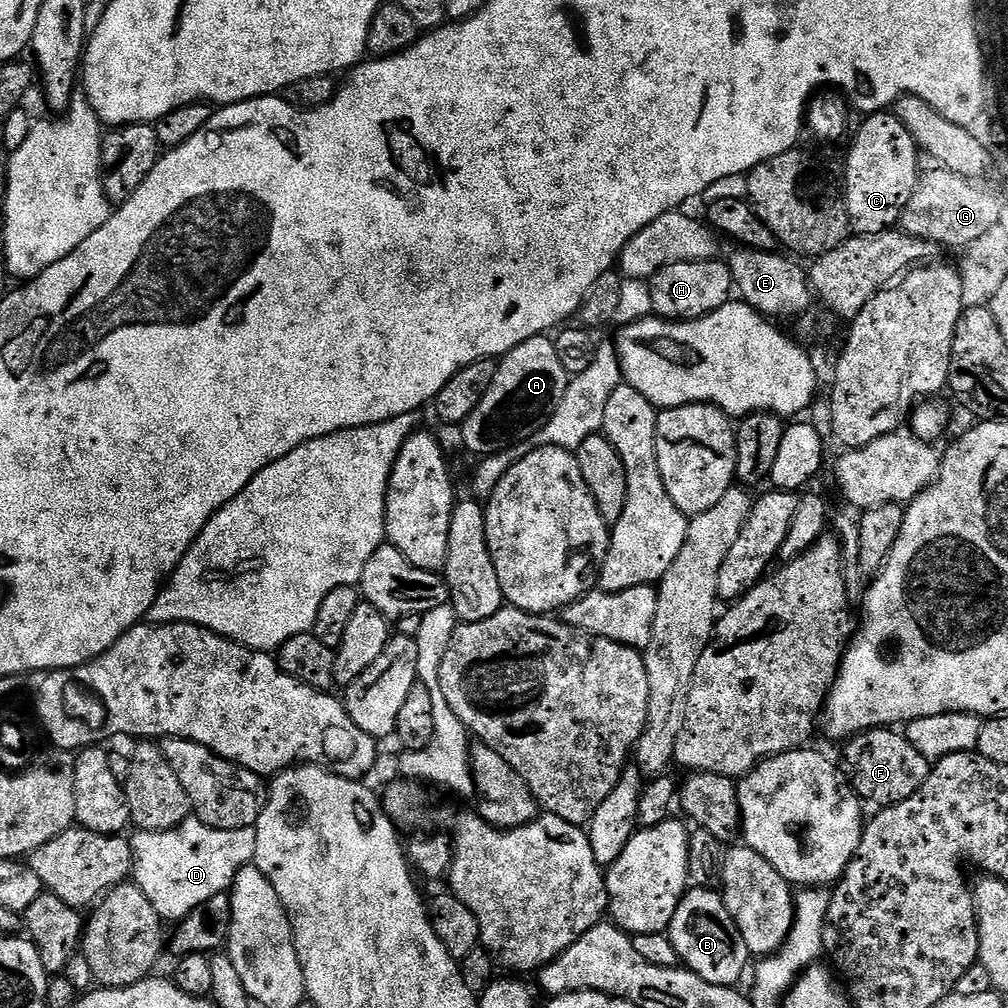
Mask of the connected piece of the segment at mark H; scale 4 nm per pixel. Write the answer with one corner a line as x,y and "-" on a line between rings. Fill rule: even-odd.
720,258
702,262
678,262
674,266
660,268
647,283
653,313
666,320
701,320
706,314
729,303
734,296
732,271

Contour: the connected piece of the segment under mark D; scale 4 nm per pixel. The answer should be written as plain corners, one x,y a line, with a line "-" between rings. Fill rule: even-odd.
189,816
182,821
177,828
170,831
142,831
138,830
134,832
134,836
129,837
129,844
131,846
132,859
133,859
133,881
137,886
146,894
146,898
150,899
150,904
154,908
155,912
159,914
161,921
178,922
186,914
190,914
191,910
197,909
198,906
206,903
212,897
223,895
232,885
236,879
237,874
248,865
251,865
257,854
257,830
255,827
243,827
241,830
218,830
216,827
208,827
205,823
201,822
195,816

